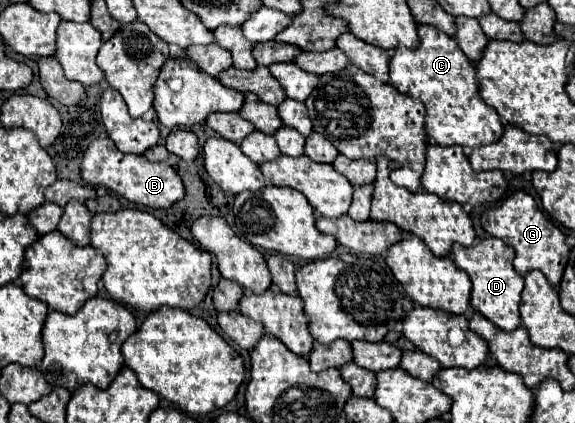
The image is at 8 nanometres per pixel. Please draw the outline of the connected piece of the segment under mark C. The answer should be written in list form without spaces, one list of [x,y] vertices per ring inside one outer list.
[[[417,26],[419,46],[393,48],[389,60],[389,78],[395,88],[401,88],[403,94],[411,94],[425,106],[425,130],[427,136],[441,146],[483,146],[497,142],[503,132],[499,114],[479,98],[475,84],[475,66],[459,50],[457,42],[435,30],[435,26]]]

